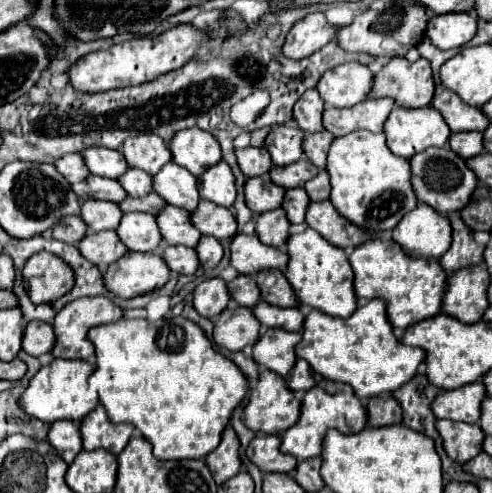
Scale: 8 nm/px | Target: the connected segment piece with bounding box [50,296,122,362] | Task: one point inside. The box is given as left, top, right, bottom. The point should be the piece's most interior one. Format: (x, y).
(71, 325)

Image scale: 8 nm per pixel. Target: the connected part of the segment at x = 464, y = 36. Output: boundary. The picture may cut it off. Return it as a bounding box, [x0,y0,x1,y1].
[426,12,476,50]

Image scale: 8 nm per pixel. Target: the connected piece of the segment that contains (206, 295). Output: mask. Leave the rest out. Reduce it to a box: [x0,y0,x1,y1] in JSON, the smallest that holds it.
[192,278,230,318]

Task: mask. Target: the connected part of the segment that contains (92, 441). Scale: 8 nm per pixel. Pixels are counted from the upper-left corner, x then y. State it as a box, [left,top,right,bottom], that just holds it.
[78,406,134,456]

